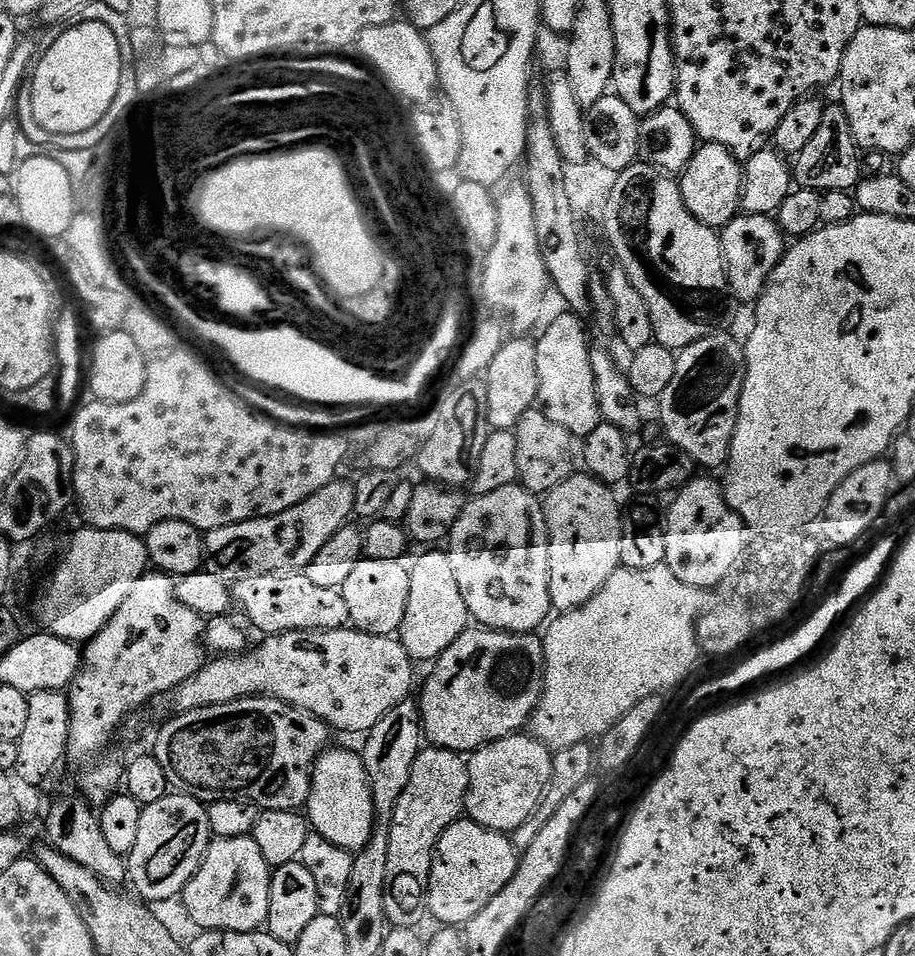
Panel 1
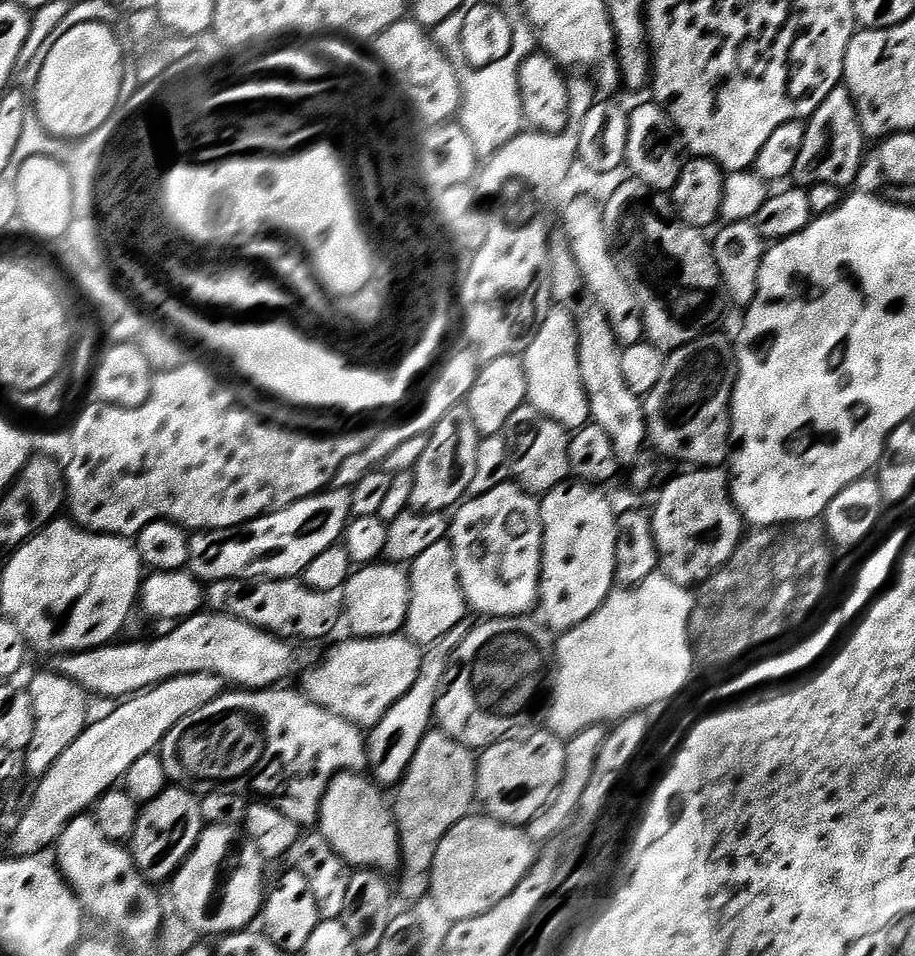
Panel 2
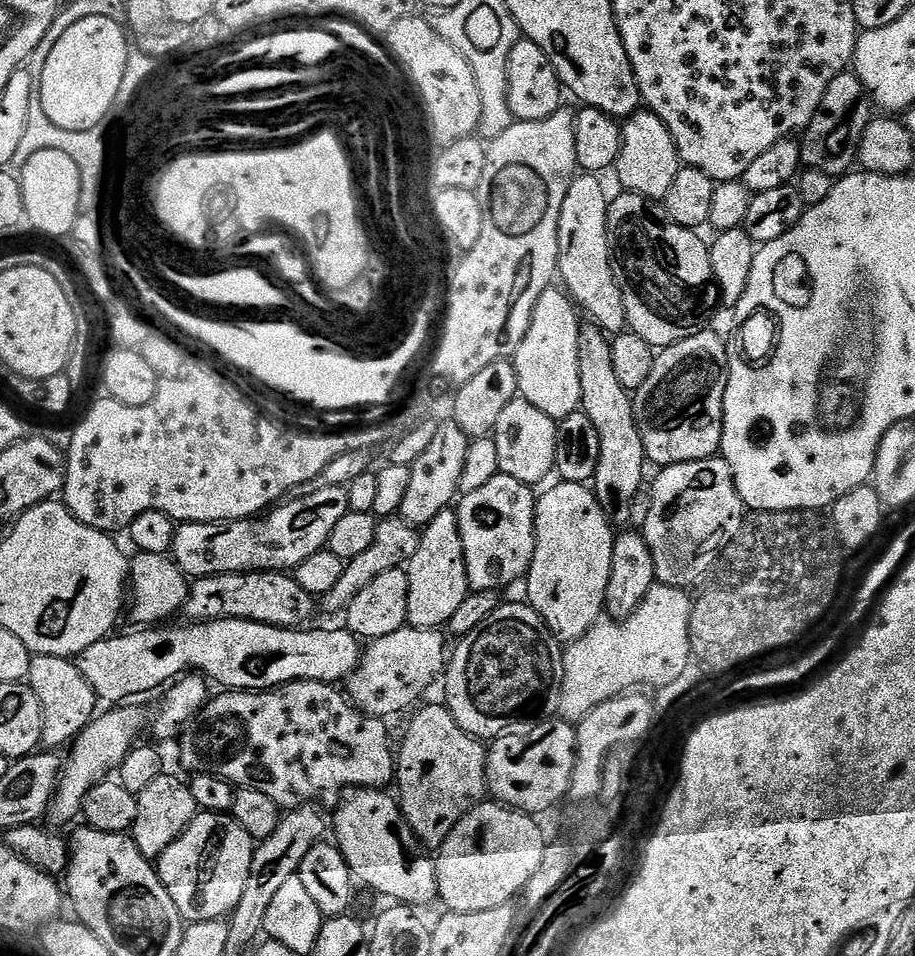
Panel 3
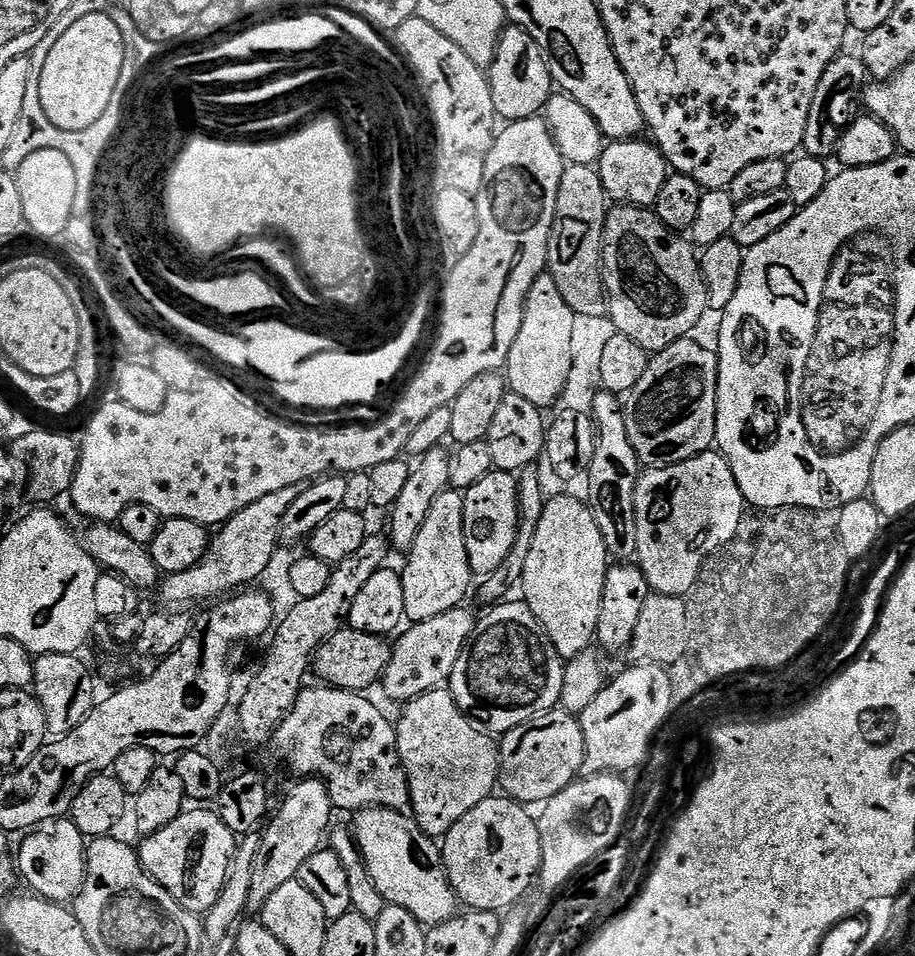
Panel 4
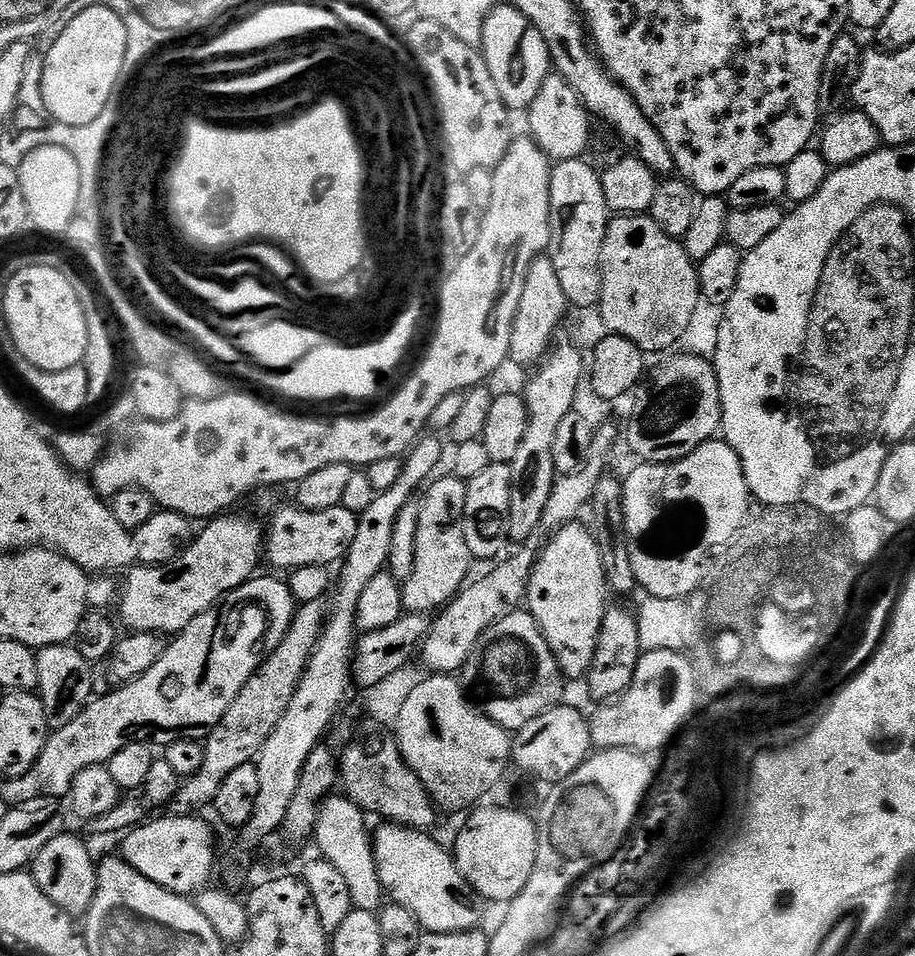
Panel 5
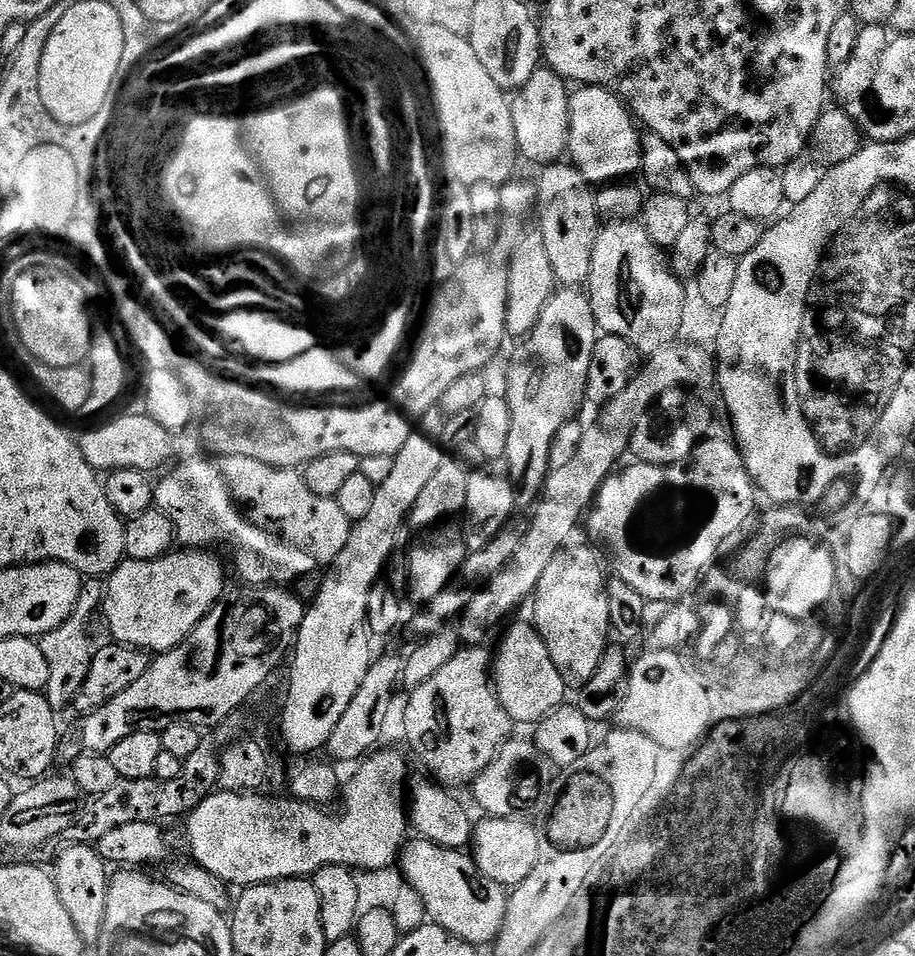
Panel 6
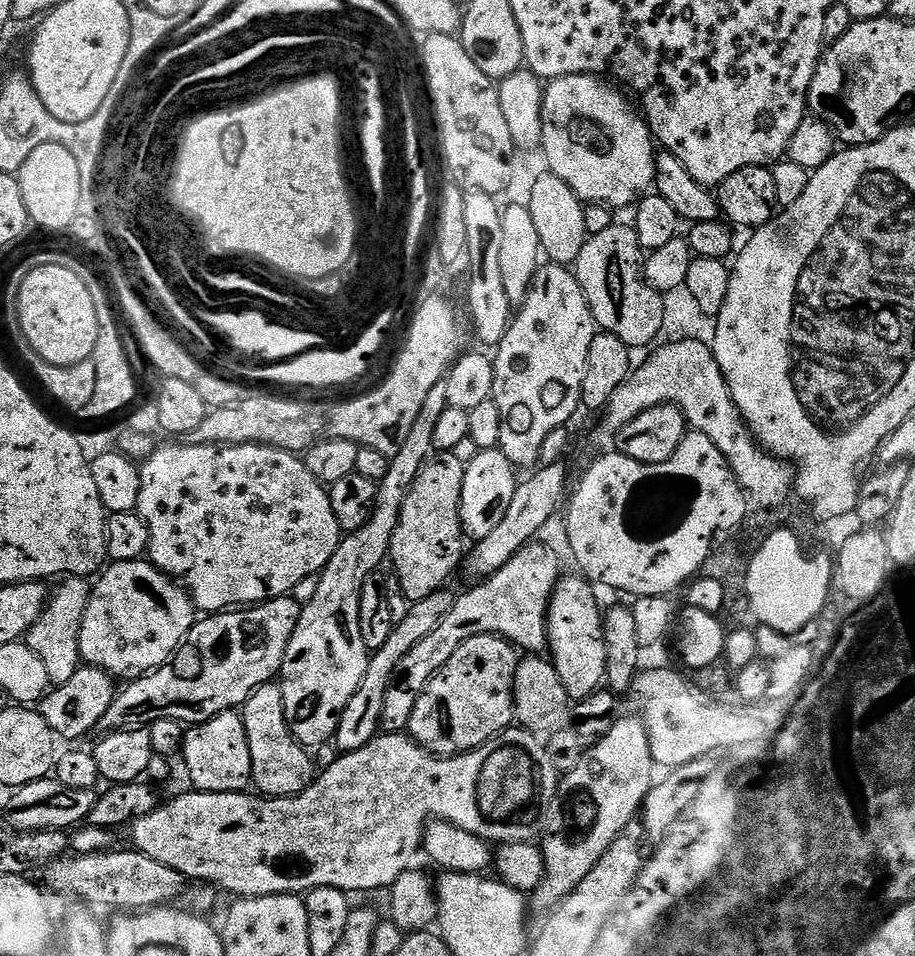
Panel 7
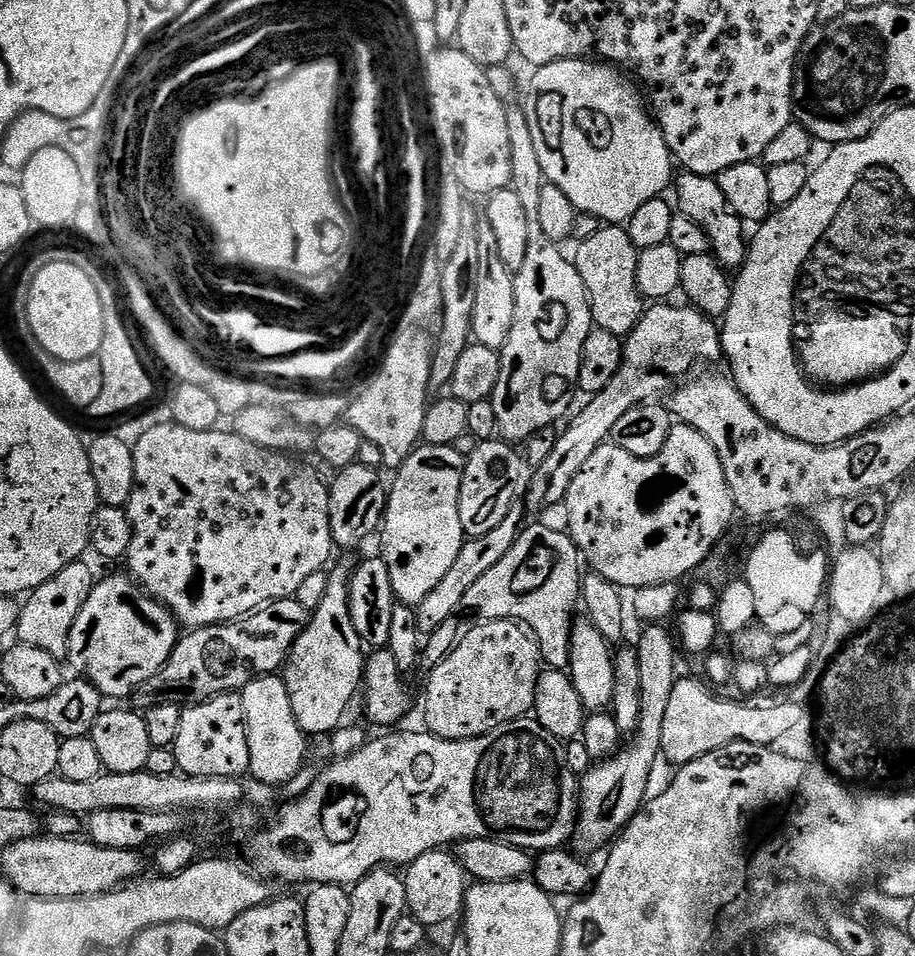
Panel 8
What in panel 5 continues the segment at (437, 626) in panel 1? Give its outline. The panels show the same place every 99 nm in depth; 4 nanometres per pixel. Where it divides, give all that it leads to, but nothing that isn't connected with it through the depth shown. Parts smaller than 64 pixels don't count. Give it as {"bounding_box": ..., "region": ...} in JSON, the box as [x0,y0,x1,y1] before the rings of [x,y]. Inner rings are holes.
{"bounding_box":[402,474,474,614],"region":[[[451,474],[442,476],[427,485],[423,493],[424,501],[419,501],[418,504],[420,513],[414,570],[410,578],[402,584],[404,610],[408,614],[432,614],[449,604],[460,594],[461,588],[465,587],[469,579],[468,571],[471,570],[472,564],[474,565],[464,533],[467,483]]]}

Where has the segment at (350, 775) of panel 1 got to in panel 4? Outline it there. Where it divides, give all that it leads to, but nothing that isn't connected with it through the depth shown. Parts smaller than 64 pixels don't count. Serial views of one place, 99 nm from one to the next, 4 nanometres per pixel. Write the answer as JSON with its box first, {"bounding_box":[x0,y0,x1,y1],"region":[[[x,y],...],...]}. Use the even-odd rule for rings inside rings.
{"bounding_box":[354,808,457,926],"region":[[[361,808],[355,813],[354,820],[356,820],[356,844],[364,855],[364,868],[368,871],[373,886],[380,891],[381,901],[402,906],[402,910],[410,910],[416,921],[425,926],[441,924],[457,915],[456,892],[450,886],[444,869],[441,845],[433,837],[427,836],[407,811],[395,808]]]}

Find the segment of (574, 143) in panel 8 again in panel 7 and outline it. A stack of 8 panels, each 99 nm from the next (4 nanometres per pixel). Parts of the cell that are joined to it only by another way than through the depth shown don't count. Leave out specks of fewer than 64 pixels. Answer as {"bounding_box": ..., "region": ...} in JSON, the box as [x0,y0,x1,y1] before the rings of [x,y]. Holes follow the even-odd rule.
{"bounding_box":[540,76,658,210],"region":[[[563,76],[545,87],[540,143],[542,153],[548,159],[547,171],[562,178],[562,182],[566,182],[580,200],[590,204],[607,204],[613,210],[624,208],[627,204],[635,205],[653,187],[656,179],[658,148],[648,123],[619,87],[599,76]]]}

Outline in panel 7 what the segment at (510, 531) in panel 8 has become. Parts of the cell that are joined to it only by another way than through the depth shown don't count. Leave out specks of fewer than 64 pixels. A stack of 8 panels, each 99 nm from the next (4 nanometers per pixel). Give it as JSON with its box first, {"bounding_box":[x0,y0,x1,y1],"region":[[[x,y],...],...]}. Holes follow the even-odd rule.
{"bounding_box":[334,587,457,753],"region":[[[442,587],[434,594],[430,594],[430,598],[422,598],[409,603],[406,618],[395,621],[390,638],[386,638],[386,643],[369,655],[362,686],[358,686],[358,690],[354,690],[354,698],[350,698],[342,718],[338,722],[334,744],[340,747],[341,753],[353,752],[366,746],[381,731],[382,706],[386,706],[386,694],[388,687],[394,682],[398,662],[402,662],[402,658],[406,658],[406,654],[410,654],[410,650],[415,644],[422,642],[422,638],[429,636],[433,630],[438,630],[438,622],[442,622],[442,618],[446,618],[446,614],[450,614],[450,610],[454,610],[457,593],[448,591],[447,587]]]}

